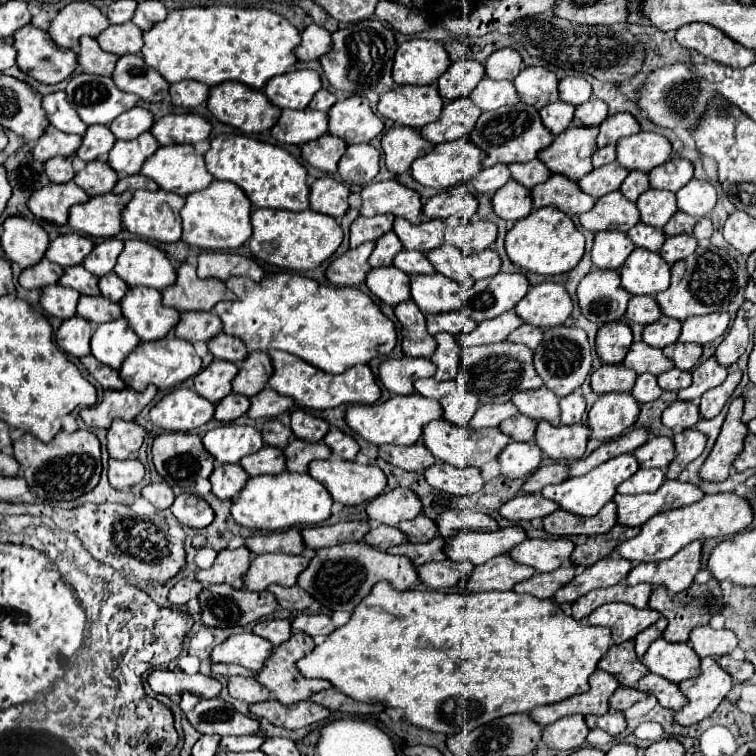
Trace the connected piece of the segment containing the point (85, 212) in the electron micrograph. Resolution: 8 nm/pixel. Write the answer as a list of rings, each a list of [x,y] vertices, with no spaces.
[[[124,191],[122,195],[106,193],[90,197],[90,201],[70,209],[68,225],[72,231],[88,237],[114,237],[122,231],[122,209],[130,199],[130,191]]]

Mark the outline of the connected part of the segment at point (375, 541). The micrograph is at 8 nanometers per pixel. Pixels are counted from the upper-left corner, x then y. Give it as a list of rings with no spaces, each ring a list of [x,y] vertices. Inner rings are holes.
[[[378,525],[374,529],[368,531],[368,535],[364,537],[364,543],[386,551],[392,545],[400,545],[406,539],[402,537],[402,531],[396,531],[396,527],[388,527],[388,525]]]

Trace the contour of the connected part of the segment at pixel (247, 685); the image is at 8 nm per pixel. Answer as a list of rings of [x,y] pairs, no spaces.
[[[230,677],[228,693],[230,693],[230,697],[242,699],[250,705],[270,699],[270,693],[264,691],[264,687],[258,687],[258,683],[254,683],[252,677]]]

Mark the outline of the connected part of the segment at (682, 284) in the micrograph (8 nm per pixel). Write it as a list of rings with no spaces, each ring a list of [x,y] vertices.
[[[710,245],[706,249],[698,247],[698,251],[694,251],[694,255],[690,255],[690,259],[678,261],[672,267],[670,287],[666,291],[658,293],[656,301],[664,315],[674,317],[678,321],[684,321],[692,315],[708,315],[714,311],[722,311],[732,301],[734,293],[738,291],[736,271],[738,271],[738,263],[726,249],[718,249],[714,245]]]

